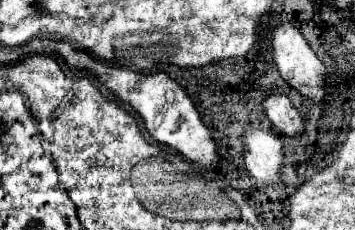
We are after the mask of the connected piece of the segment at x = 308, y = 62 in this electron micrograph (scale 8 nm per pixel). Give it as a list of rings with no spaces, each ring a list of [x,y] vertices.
[[[280,22],[270,32],[270,44],[272,44],[274,64],[276,64],[278,72],[280,72],[280,76],[292,88],[296,88],[302,96],[308,96],[314,102],[322,102],[322,98],[324,98],[324,74],[326,74],[326,70],[324,70],[324,64],[318,60],[318,56],[308,46],[308,42],[304,40],[304,36],[300,34],[300,30],[294,24],[290,24],[290,22]]]

